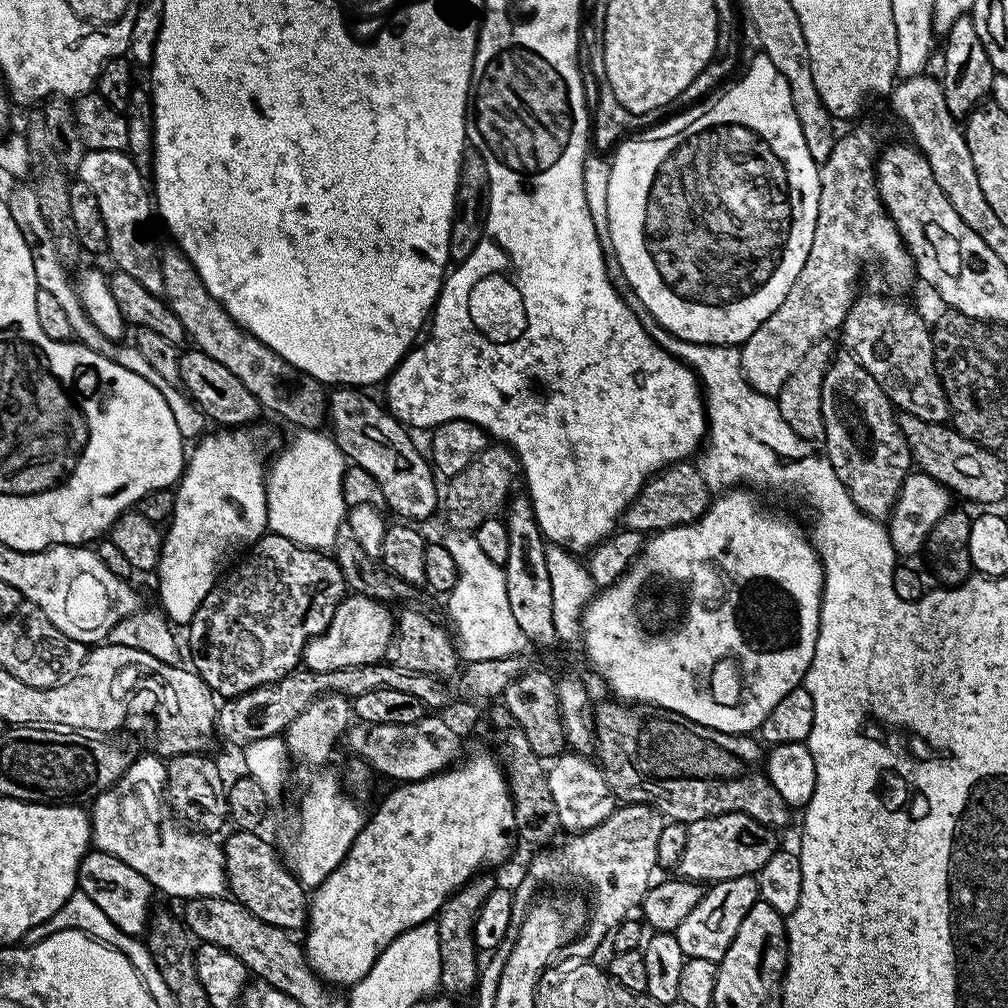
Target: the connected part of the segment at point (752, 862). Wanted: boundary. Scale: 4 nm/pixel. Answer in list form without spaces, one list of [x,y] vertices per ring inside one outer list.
[[[731,812],[696,820],[688,825],[686,850],[682,850],[678,865],[679,875],[685,880],[711,886],[719,880],[758,874],[762,866],[766,866],[766,862],[770,862],[770,858],[778,851],[776,836],[777,833],[767,824],[761,824],[744,812]]]

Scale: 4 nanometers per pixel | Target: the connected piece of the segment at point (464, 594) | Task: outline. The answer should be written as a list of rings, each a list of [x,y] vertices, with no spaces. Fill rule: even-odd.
[[[448,528],[445,533],[445,536],[439,537],[438,542],[446,546],[446,550],[450,550],[450,558],[454,558],[458,570],[454,590],[447,593],[446,600],[448,614],[456,627],[454,636],[458,641],[459,655],[466,662],[470,662],[506,658],[523,653],[529,647],[529,643],[522,634],[522,626],[518,626],[518,621],[510,611],[503,567],[486,558],[473,533],[458,532],[453,528]]]

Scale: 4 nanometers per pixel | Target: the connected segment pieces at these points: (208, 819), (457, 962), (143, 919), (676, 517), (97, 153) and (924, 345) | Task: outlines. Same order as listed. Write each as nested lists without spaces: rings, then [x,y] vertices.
[[[191,752],[171,757],[166,767],[168,769],[166,799],[169,809],[195,831],[216,834],[216,831],[228,820],[226,779],[224,780],[223,774],[220,773],[219,766],[208,757],[208,754]]]
[[[477,874],[467,880],[460,889],[446,898],[446,902],[442,902],[434,917],[440,955],[439,987],[443,995],[449,998],[471,997],[476,992],[480,980],[482,960],[474,938],[474,922],[478,922],[478,910],[482,910],[486,898],[490,898],[492,891],[498,887],[498,880],[484,875],[488,874]]]
[[[89,850],[78,866],[76,882],[79,891],[84,892],[86,898],[92,899],[104,911],[106,918],[110,918],[118,930],[137,938],[145,935],[148,917],[154,908],[154,889],[147,878],[134,870],[134,866],[126,866],[126,862],[122,862],[122,858],[114,858],[114,854]]]
[[[670,464],[645,480],[643,490],[632,499],[628,509],[624,511],[622,524],[627,531],[637,534],[665,532],[667,528],[676,528],[680,524],[692,524],[707,511],[709,503],[710,489],[700,476],[696,464]]]
[[[94,150],[85,151],[83,155],[78,179],[90,186],[98,201],[98,210],[102,210],[102,222],[106,222],[108,239],[107,255],[112,256],[119,271],[130,274],[130,278],[135,278],[141,286],[146,286],[146,290],[163,293],[160,252],[148,233],[148,219],[154,216],[154,200],[146,178],[138,166],[130,162],[127,151]]]
[[[862,294],[855,297],[842,325],[842,333],[844,332],[843,347],[847,349],[847,351],[851,352],[852,355],[856,357],[856,361],[858,361],[858,363],[860,363],[861,366],[872,375],[874,382],[878,382],[878,386],[882,386],[882,390],[886,395],[888,395],[888,399],[892,401],[893,405],[895,405],[900,412],[909,412],[910,414],[914,414],[914,418],[922,418],[931,424],[944,424],[945,421],[949,419],[950,409],[948,407],[948,399],[944,393],[944,387],[940,385],[940,375],[936,373],[936,359],[934,358],[934,350],[932,349],[932,334],[930,331],[929,321],[924,321],[910,305],[903,304],[903,302],[900,301],[903,299],[890,299],[894,300],[887,300],[884,296],[862,296]]]

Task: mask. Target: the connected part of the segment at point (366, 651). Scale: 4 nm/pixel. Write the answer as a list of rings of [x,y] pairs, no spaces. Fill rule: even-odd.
[[[363,593],[345,595],[340,601],[338,610],[334,612],[334,617],[331,618],[330,626],[322,635],[314,637],[304,648],[303,667],[310,672],[329,672],[346,666],[381,663],[389,655],[395,639],[395,615],[389,608],[391,607],[383,601],[375,600]]]

